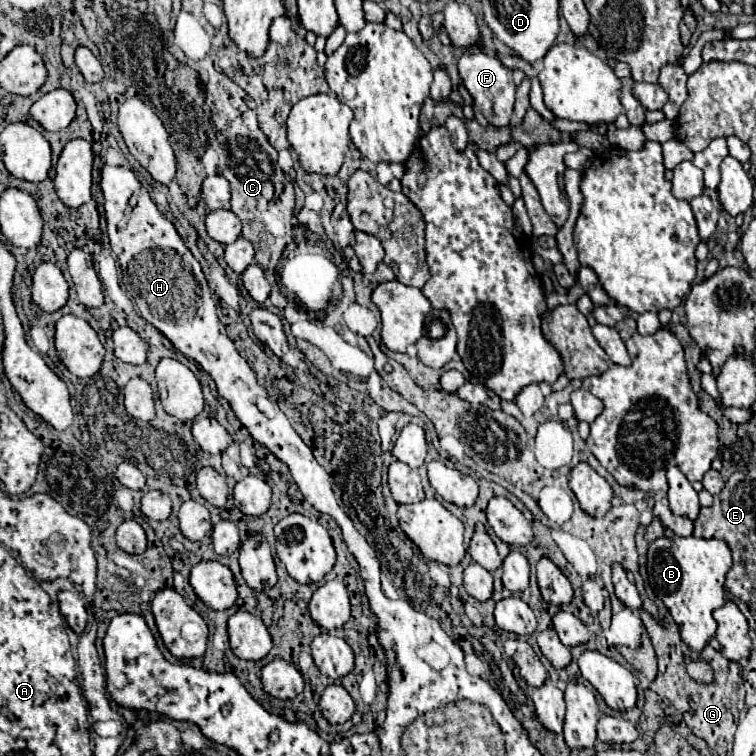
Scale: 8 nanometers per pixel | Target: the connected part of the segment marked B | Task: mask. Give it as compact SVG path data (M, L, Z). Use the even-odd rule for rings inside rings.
M672 536L656 538L648 548L648 580L654 594L668 606L680 628L682 640L700 652L716 634L712 612L724 604L724 578L732 566L732 554L724 540Z

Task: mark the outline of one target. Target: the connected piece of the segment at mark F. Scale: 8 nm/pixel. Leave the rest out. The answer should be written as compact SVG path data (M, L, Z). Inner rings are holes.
M486 52L462 54L462 58L458 62L458 70L460 70L460 78L462 78L466 90L470 92L474 102L480 106L486 120L492 126L508 126L512 120L514 102L516 102L516 88L518 88L512 78L512 70L506 68L498 56L490 56Z

